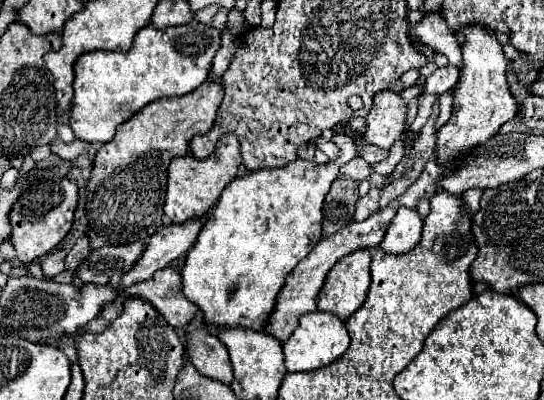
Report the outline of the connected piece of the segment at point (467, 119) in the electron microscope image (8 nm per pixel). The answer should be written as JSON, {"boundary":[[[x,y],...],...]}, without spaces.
{"boundary":[[[464,26],[460,32],[466,36],[466,42],[462,46],[464,70],[460,72],[460,80],[454,92],[452,118],[436,134],[438,166],[446,168],[442,178],[450,176],[454,164],[462,156],[468,156],[474,146],[488,142],[502,128],[502,124],[512,120],[518,112],[518,104],[510,94],[510,86],[506,80],[508,64],[502,52],[502,44],[492,36],[492,30],[484,26]]]}

